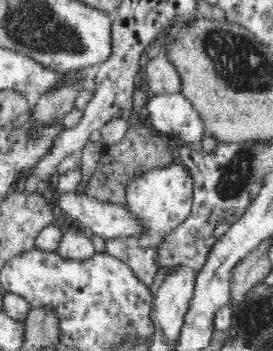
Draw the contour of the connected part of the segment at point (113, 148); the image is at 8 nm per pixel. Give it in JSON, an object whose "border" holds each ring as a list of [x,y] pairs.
{"border":[[[131,121],[127,134],[114,145],[107,146],[103,151],[99,159],[98,165],[92,173],[92,176],[87,184],[86,194],[93,196],[99,200],[123,200],[123,202],[117,202],[117,204],[125,204],[125,190],[126,187],[133,181],[137,176],[140,176],[145,171],[156,169],[157,167],[163,166],[172,161],[171,152],[174,145],[167,141],[164,137],[155,133],[150,127],[139,124],[138,122]]]}

